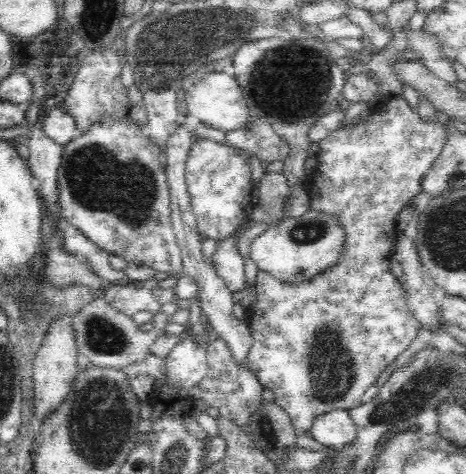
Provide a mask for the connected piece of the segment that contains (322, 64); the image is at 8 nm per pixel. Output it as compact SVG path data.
M288 34L243 43L230 59L237 81L222 71L196 80L185 91L187 113L198 117L206 127L224 132L244 127L250 115L265 119L290 145L283 170L288 186L303 185L308 175L304 161L309 155L310 128L332 109L336 99L342 98L345 82L345 74L336 61L328 61L328 57L320 61L320 46L315 38L295 39Z

